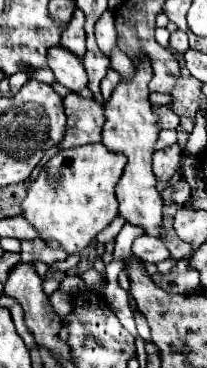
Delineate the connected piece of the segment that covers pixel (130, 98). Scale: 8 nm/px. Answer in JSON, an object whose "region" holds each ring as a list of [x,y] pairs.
{"region":[[[142,63],[136,67],[136,75],[132,81],[122,79],[122,83],[114,89],[112,97],[106,101],[106,107],[104,107],[106,123],[102,129],[102,143],[108,151],[122,153],[128,157],[122,179],[116,185],[120,215],[126,219],[126,223],[132,223],[132,225],[144,229],[146,235],[158,237],[164,201],[160,197],[160,191],[156,189],[158,179],[152,171],[154,145],[158,141],[160,129],[158,129],[158,115],[152,111],[152,105],[148,101],[150,79],[152,79],[152,69],[148,63]]]}

